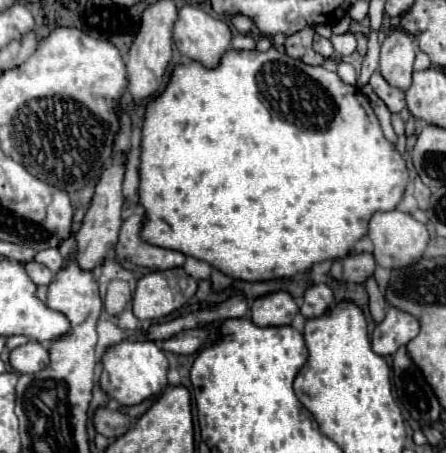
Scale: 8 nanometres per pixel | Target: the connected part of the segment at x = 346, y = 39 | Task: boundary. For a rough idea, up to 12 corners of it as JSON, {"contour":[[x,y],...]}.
{"contour":[[353,33],[333,35],[331,43],[339,55],[357,49]]}

